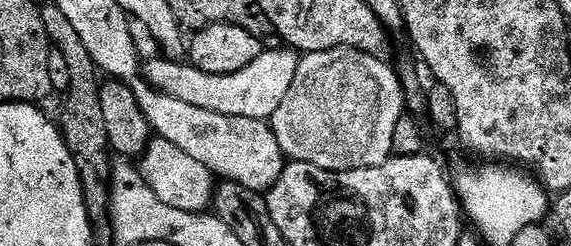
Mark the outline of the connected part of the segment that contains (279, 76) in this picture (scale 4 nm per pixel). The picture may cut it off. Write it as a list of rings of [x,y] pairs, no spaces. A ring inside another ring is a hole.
[[[280,48],[284,50],[268,50],[265,49],[256,59],[254,59],[250,64],[246,64],[246,68],[242,68],[238,72],[234,72],[233,74],[203,74],[197,66],[191,64],[185,64],[183,66],[182,63],[176,62],[180,60],[173,60],[168,56],[159,56],[154,59],[150,59],[145,61],[142,66],[142,77],[145,82],[148,83],[149,86],[152,86],[153,89],[157,90],[159,94],[165,94],[166,96],[170,96],[174,100],[182,100],[182,104],[194,104],[194,108],[206,108],[206,112],[218,112],[222,116],[242,116],[243,118],[259,118],[261,120],[271,119],[273,110],[278,108],[278,104],[282,100],[282,96],[286,96],[286,92],[290,88],[290,84],[294,78],[294,72],[298,68],[298,64],[301,60],[301,55],[297,53],[297,51],[291,48]]]

